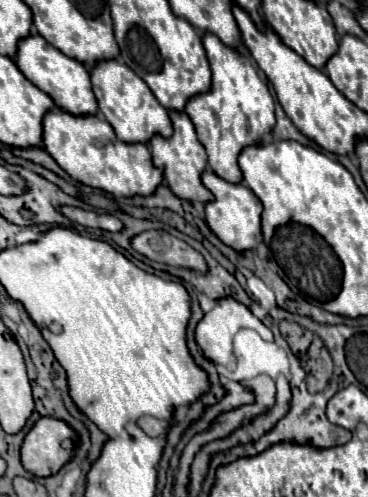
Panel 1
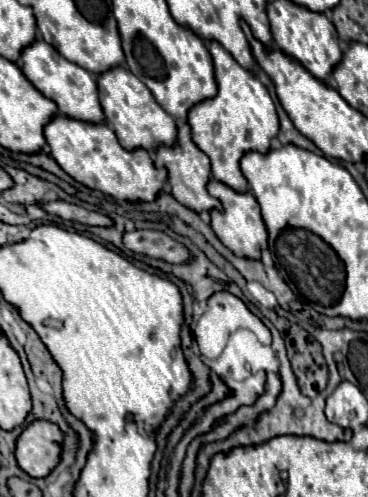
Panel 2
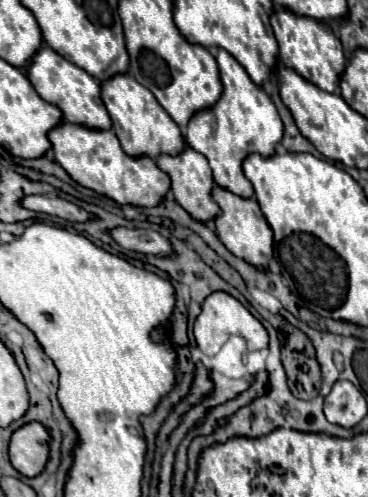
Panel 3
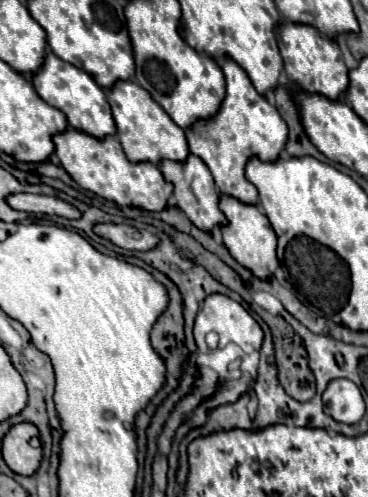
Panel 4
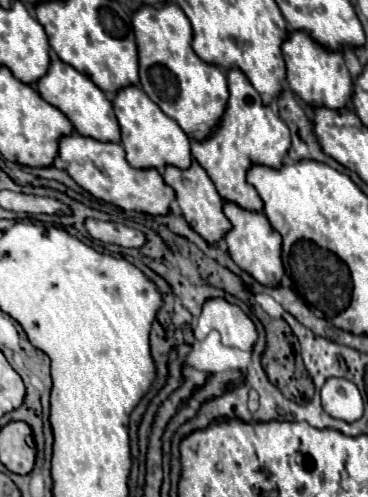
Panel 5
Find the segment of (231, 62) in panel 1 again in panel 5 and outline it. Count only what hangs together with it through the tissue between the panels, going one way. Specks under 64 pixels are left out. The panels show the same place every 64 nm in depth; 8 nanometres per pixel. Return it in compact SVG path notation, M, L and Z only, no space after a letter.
M236 68L228 70L226 78L230 88L230 100L220 120L220 128L216 130L216 134L210 134L202 142L192 140L192 158L206 170L218 194L226 202L234 202L244 210L262 212L264 204L258 192L246 182L246 172L248 168L252 168L252 164L280 168L284 156L290 150L290 130L280 120L278 114L274 114L268 106L264 106L260 94L252 88L252 84L240 70Z

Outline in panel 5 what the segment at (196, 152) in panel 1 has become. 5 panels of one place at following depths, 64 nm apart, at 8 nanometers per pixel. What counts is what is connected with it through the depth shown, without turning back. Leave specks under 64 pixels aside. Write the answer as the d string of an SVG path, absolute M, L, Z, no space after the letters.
M194 160L188 170L178 170L178 168L174 168L174 166L166 166L164 172L162 172L162 176L164 176L164 182L166 182L170 188L174 188L176 200L178 200L178 204L180 204L180 208L182 208L182 216L184 216L184 220L188 222L188 226L190 226L196 234L200 234L208 244L218 244L218 240L224 238L226 232L232 228L232 224L230 224L230 220L224 216L224 212L222 212L224 200L220 198L216 186L214 186L212 180L208 178L206 170Z

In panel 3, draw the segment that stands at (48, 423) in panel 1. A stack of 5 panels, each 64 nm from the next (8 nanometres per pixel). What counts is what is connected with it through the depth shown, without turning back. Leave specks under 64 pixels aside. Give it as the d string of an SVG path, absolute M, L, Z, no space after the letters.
M30 422L20 426L8 444L12 466L24 476L38 476L48 460L48 432L42 424Z

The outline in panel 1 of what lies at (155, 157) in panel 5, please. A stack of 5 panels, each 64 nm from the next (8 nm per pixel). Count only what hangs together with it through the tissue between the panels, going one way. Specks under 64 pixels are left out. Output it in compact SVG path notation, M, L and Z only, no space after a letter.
M102 60L90 70L90 76L100 112L104 120L116 128L116 136L120 136L120 140L140 140L140 144L148 144L156 132L160 132L160 136L168 136L168 132L172 132L172 124L168 124L168 110L154 98L146 82L126 64L118 60Z

